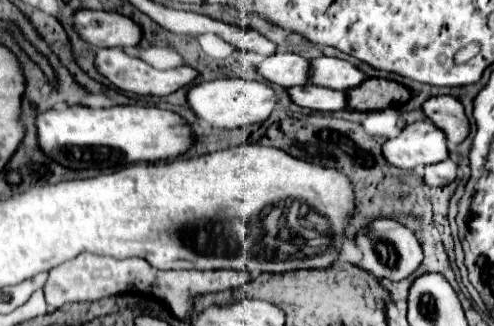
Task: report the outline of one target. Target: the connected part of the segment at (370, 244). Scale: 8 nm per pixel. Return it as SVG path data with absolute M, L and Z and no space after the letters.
M390 219L372 221L370 227L358 235L358 249L364 253L364 261L362 261L364 269L378 279L390 279L390 281L408 279L424 259L422 247L414 237L414 233L402 227L402 223Z

